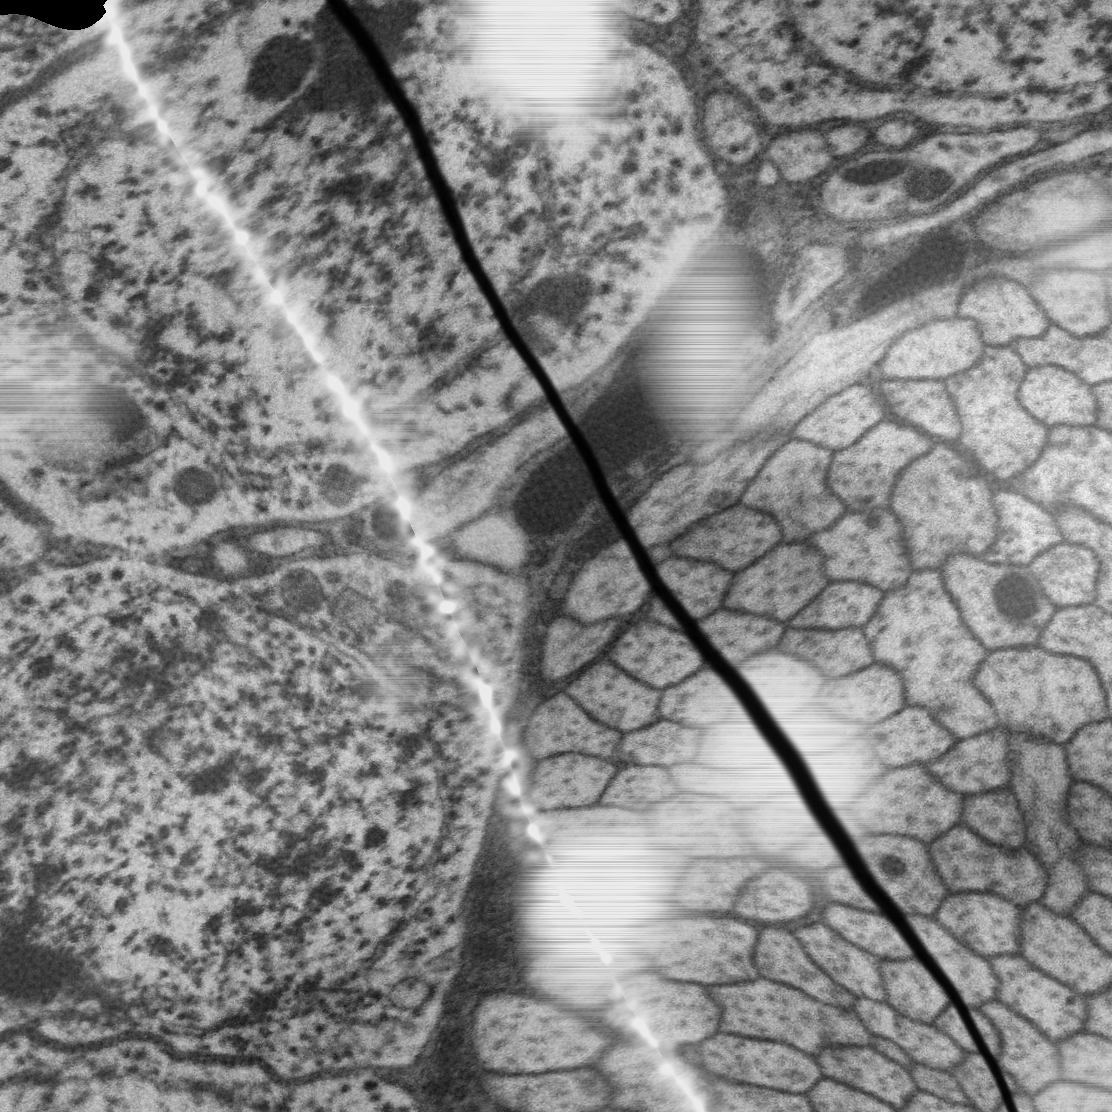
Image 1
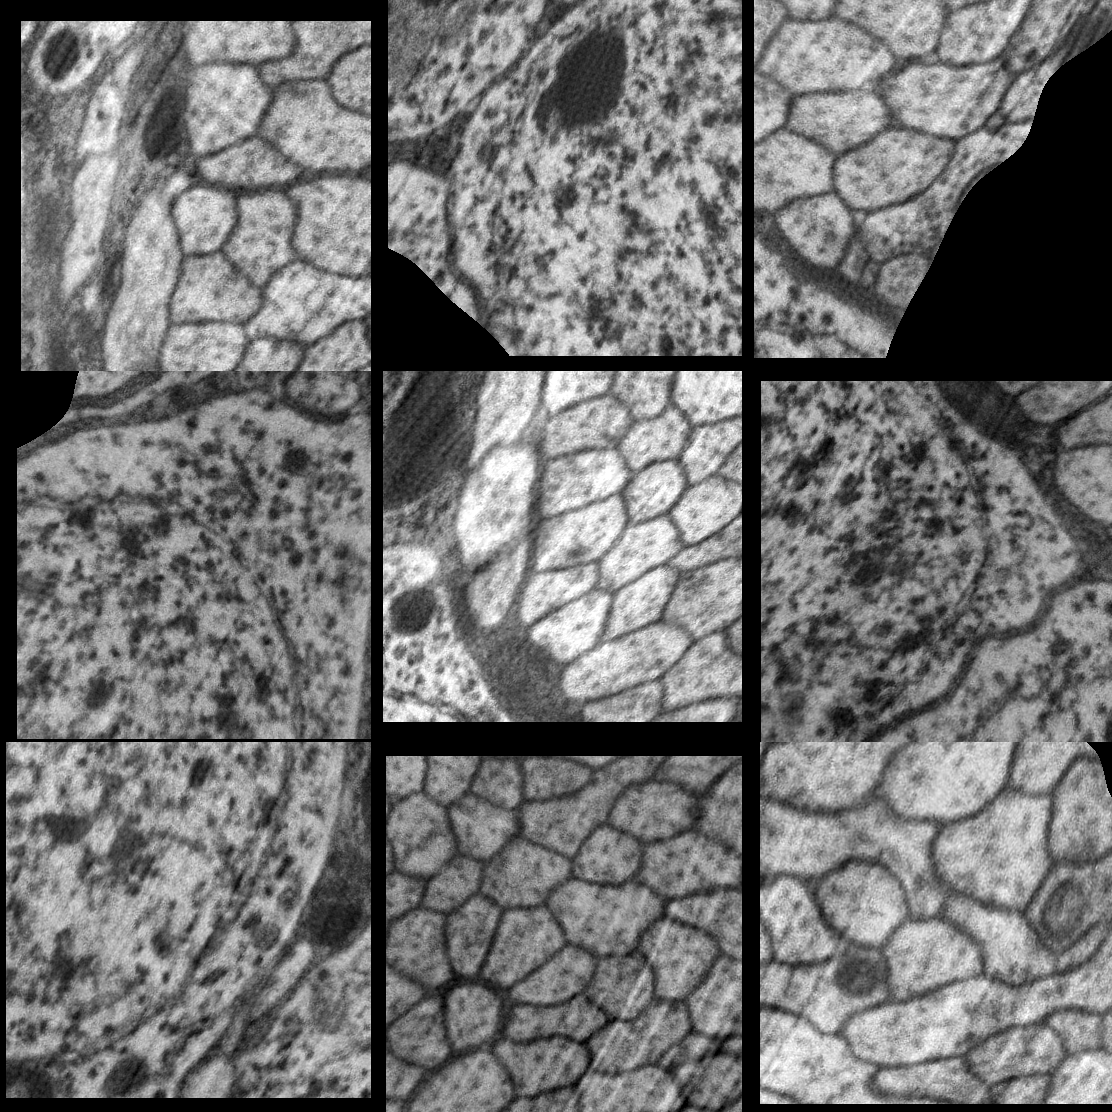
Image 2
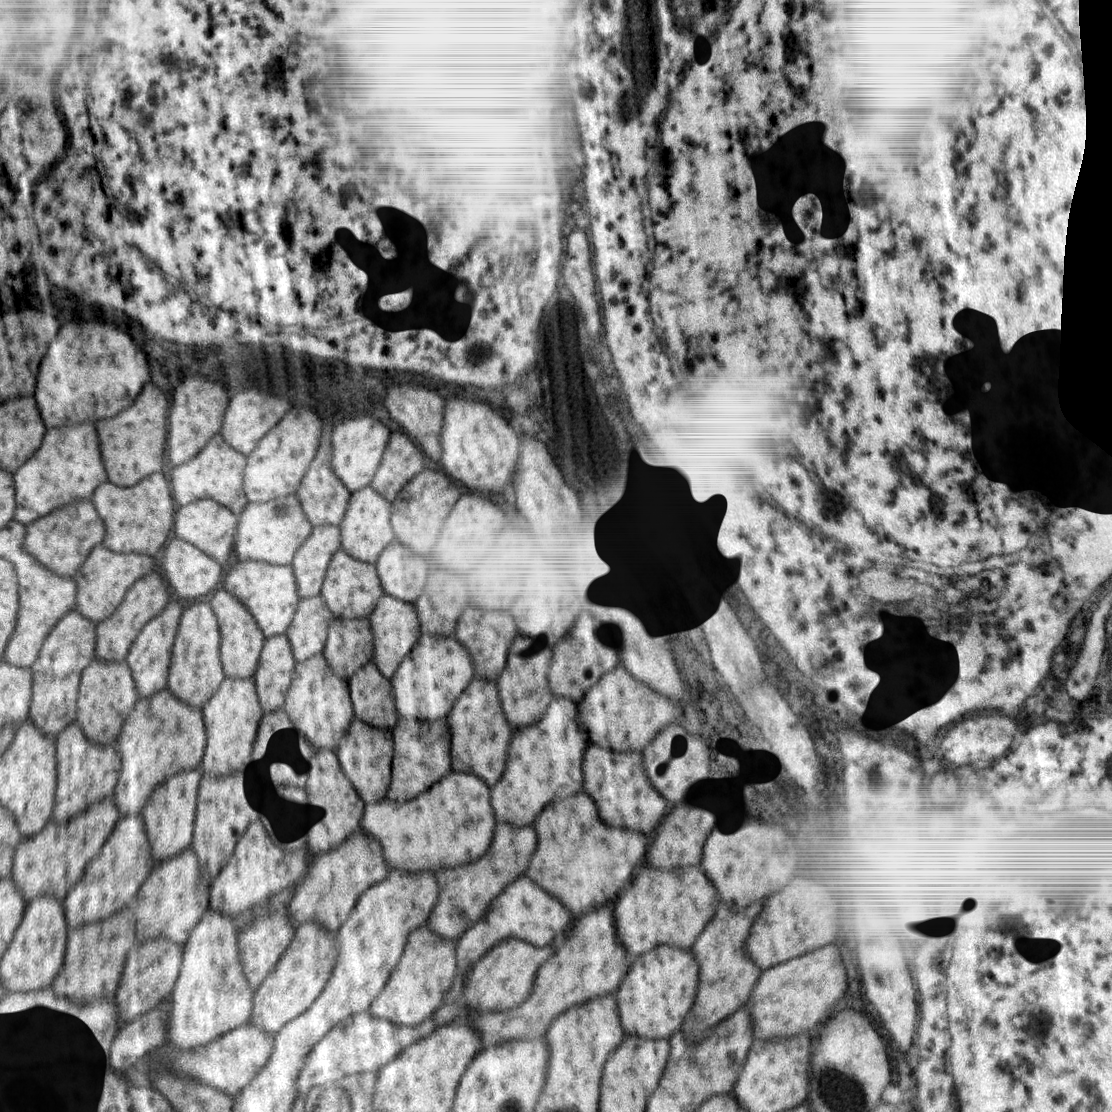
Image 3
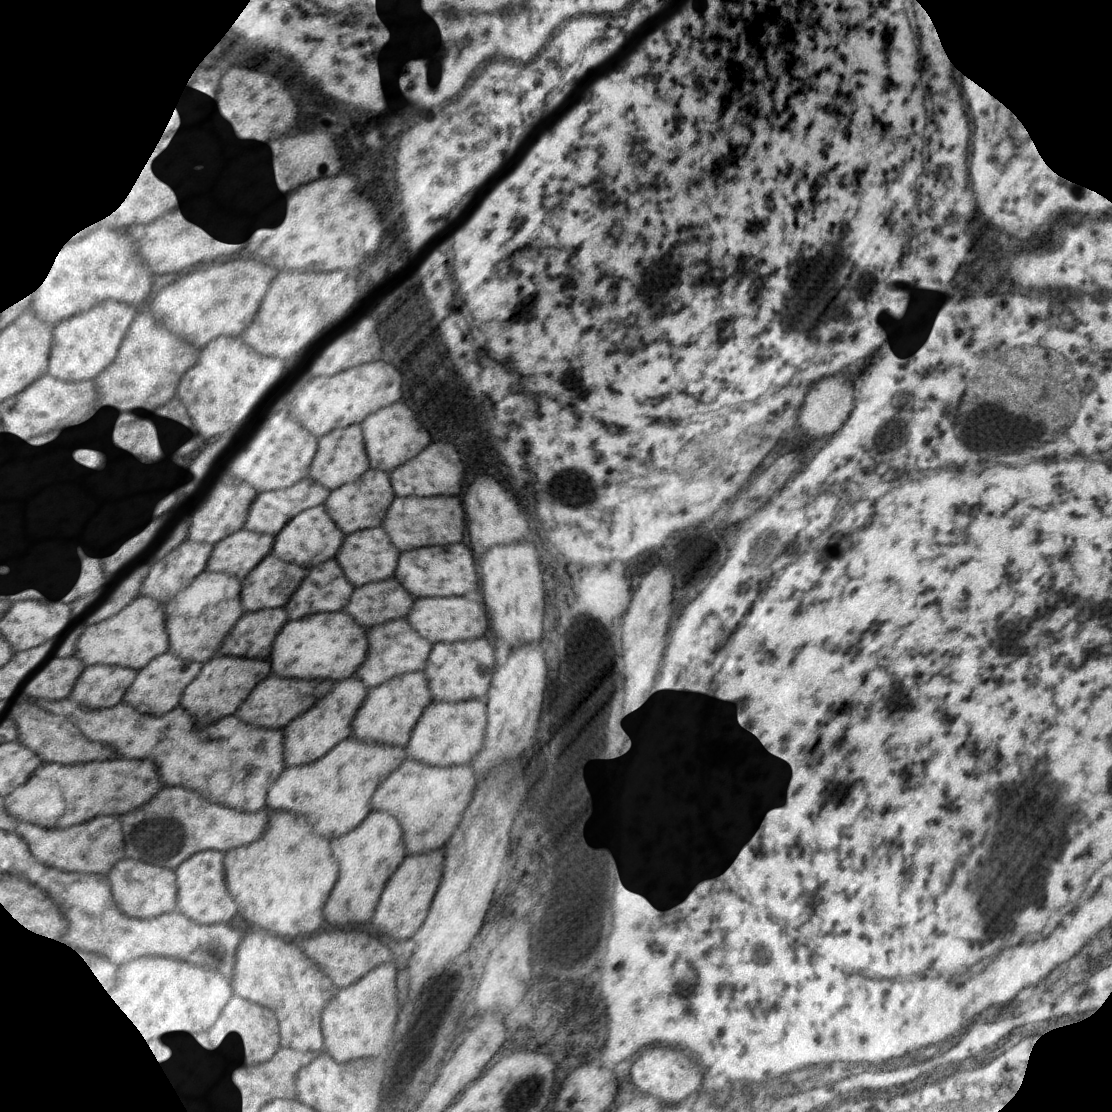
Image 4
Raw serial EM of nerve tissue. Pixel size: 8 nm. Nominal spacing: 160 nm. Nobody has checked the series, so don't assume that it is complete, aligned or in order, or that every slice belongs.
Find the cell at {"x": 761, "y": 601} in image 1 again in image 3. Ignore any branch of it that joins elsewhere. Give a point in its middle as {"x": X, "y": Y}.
{"x": 525, "y": 693}

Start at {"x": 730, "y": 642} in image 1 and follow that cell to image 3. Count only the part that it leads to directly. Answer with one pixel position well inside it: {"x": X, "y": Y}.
{"x": 489, "y": 637}

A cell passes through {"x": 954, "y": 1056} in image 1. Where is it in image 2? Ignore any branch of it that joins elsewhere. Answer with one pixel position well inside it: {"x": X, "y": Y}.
{"x": 620, "y": 1044}

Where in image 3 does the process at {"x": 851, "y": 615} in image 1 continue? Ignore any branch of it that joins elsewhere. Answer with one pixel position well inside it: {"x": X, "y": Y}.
{"x": 480, "y": 735}

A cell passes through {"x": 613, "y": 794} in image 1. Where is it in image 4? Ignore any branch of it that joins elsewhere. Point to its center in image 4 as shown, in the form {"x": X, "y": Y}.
{"x": 341, "y": 458}

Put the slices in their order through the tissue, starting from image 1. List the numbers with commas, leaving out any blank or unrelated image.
1, 4, 2, 3

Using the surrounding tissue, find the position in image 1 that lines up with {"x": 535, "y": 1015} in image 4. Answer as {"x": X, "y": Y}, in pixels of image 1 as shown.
{"x": 788, "y": 246}

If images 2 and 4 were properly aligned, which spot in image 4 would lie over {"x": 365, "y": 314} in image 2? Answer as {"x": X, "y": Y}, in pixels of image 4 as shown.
{"x": 295, "y": 772}

